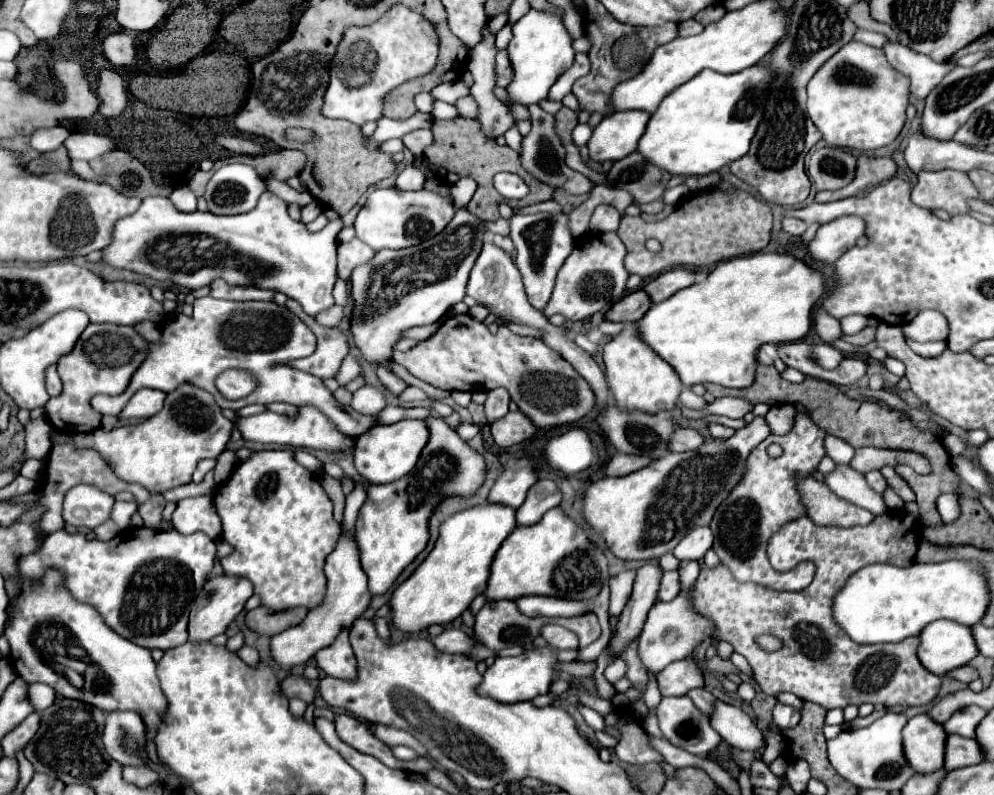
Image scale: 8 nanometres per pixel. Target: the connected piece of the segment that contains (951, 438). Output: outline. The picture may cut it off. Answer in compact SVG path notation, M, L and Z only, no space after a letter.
M946 434L944 436L944 446L948 448L950 456L958 456L958 454L964 452L964 442L958 436L954 436L954 434Z

